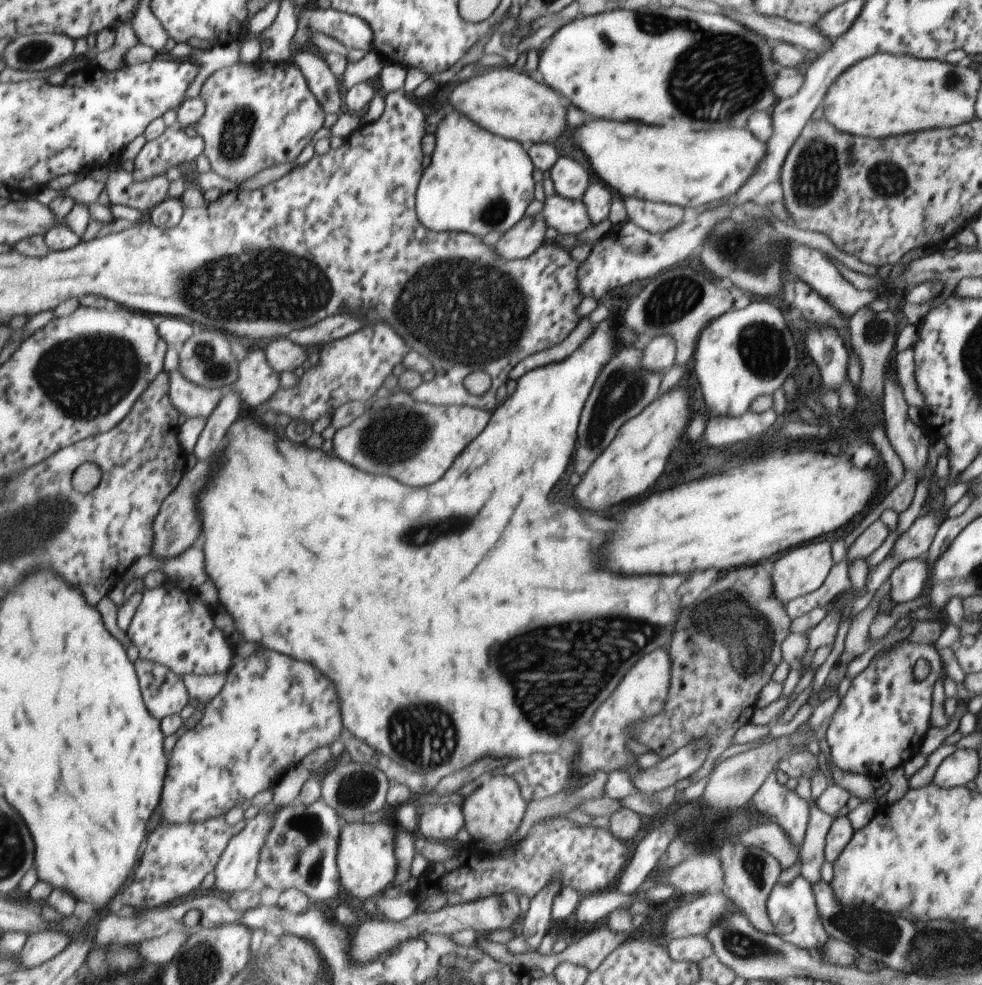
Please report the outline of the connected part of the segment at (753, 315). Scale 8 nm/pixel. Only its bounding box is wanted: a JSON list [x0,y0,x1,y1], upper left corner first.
[694,300,798,418]

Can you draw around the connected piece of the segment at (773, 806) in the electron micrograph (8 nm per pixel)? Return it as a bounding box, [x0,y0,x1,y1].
[750,770,810,846]

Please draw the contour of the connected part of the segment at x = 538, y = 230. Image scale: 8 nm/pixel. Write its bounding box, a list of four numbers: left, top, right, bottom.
[496,212,547,260]

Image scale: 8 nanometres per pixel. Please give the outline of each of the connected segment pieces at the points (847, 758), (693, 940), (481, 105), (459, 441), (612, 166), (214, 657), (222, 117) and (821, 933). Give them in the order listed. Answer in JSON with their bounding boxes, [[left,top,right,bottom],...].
[[826,640,942,777],[666,935,715,963],[448,66,566,144],[334,388,491,486],[574,118,768,212],[128,581,238,678],[197,60,327,184],[766,874,829,958]]

